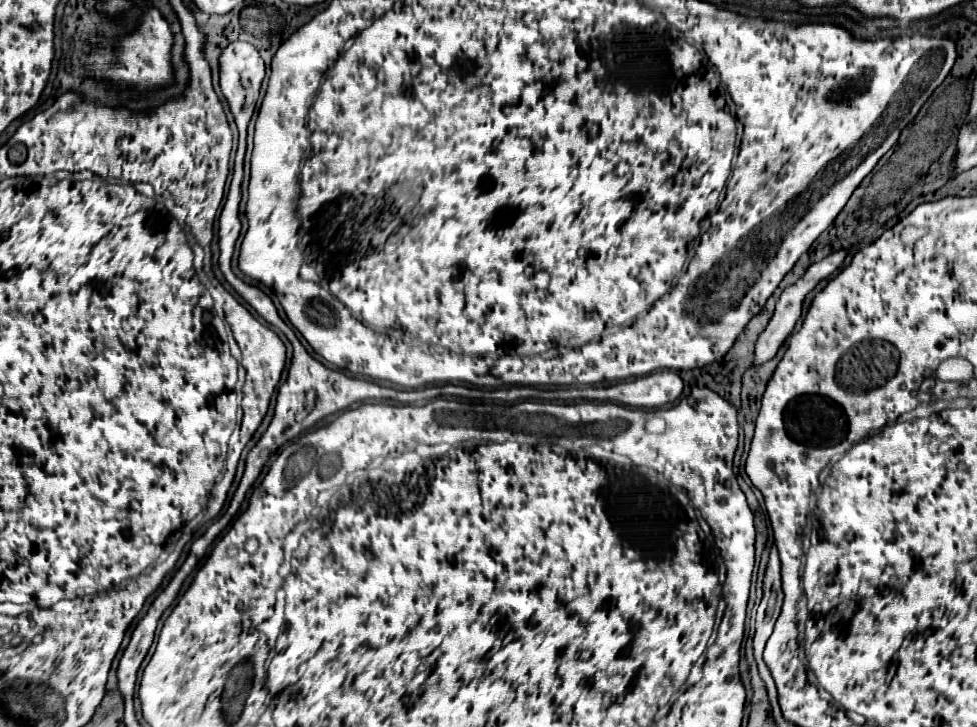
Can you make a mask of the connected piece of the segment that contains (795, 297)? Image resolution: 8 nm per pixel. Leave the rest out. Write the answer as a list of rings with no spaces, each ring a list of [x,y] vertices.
[[[839,250],[839,252],[835,252],[835,254],[827,256],[827,258],[823,258],[821,262],[811,264],[811,268],[803,274],[803,278],[799,278],[793,286],[789,286],[789,288],[783,290],[783,294],[781,294],[781,298],[779,298],[779,302],[777,302],[777,308],[775,308],[775,312],[773,312],[773,318],[769,320],[765,332],[763,332],[763,334],[759,336],[759,340],[757,340],[757,346],[755,346],[755,366],[759,366],[759,364],[771,360],[771,358],[777,354],[777,350],[781,348],[781,344],[785,342],[785,338],[791,334],[793,326],[795,326],[797,320],[801,318],[803,302],[805,302],[807,294],[809,294],[821,280],[825,280],[829,274],[833,274],[833,272],[841,266],[841,262],[845,260],[845,256],[847,256],[847,252],[845,252],[845,250]]]

